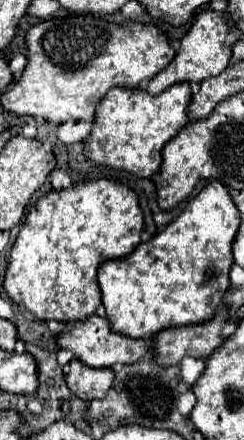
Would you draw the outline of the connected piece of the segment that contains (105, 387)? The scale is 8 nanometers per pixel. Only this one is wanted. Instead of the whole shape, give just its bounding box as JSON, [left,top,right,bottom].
[66,360,114,400]

